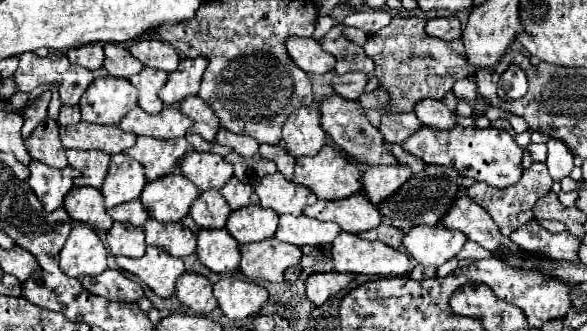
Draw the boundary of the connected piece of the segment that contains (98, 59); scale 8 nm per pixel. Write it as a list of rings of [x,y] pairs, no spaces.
[[[88,44],[88,46],[82,46],[82,48],[68,50],[66,56],[72,64],[84,66],[88,70],[98,70],[104,62],[104,48],[102,48],[102,44]]]

